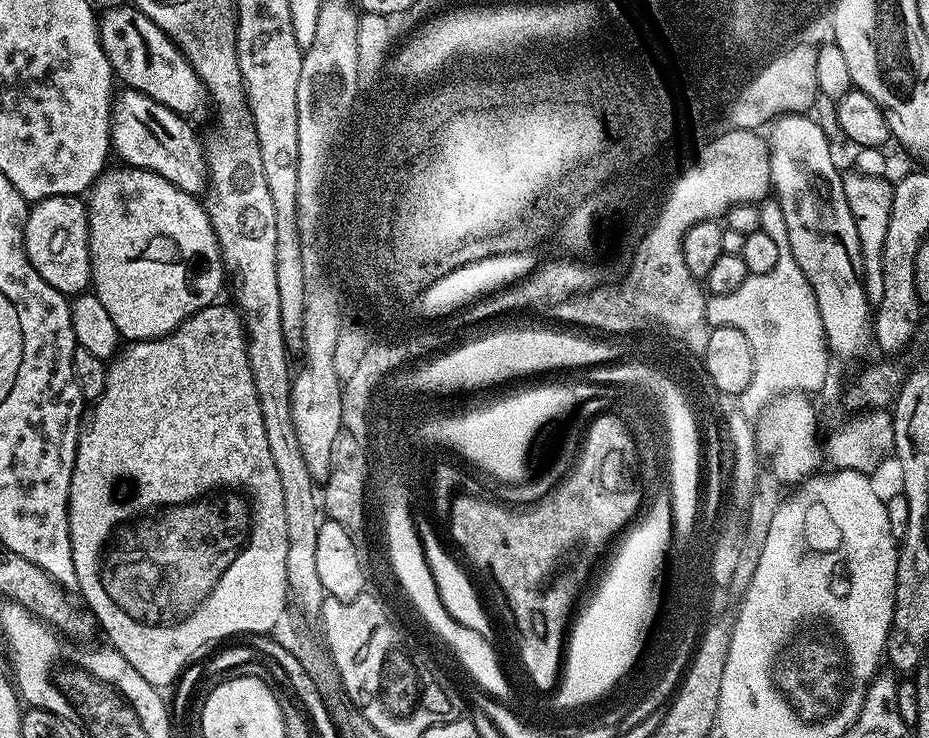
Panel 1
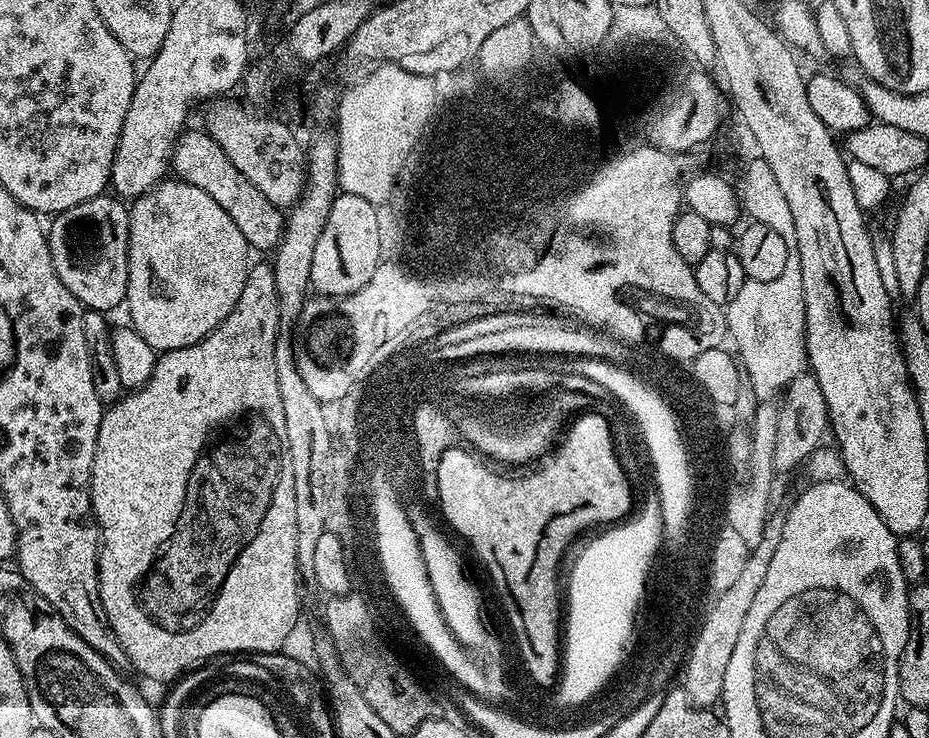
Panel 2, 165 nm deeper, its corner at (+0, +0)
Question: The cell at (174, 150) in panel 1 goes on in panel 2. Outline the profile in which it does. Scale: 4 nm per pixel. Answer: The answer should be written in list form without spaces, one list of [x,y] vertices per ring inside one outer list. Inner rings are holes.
[[[188,131],[179,133],[178,143],[172,149],[171,171],[190,186],[198,186],[198,190],[210,194],[210,198],[214,198],[214,202],[218,202],[218,206],[222,206],[222,210],[234,218],[234,226],[242,230],[242,238],[246,238],[249,249],[256,251],[257,248],[260,252],[271,253],[279,248],[280,240],[284,237],[285,213],[276,208],[274,202],[270,202],[270,198],[266,198],[266,194],[254,186],[254,182],[247,180],[242,170],[230,162],[226,150],[222,150],[222,146],[218,146],[207,131]]]

